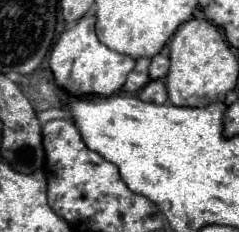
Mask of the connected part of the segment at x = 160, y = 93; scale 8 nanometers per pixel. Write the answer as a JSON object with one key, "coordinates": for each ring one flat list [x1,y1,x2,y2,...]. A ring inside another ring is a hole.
{"coordinates":[[151,80,141,92,139,98,145,102,155,102,155,104,165,104,167,102,167,88,163,80]]}

